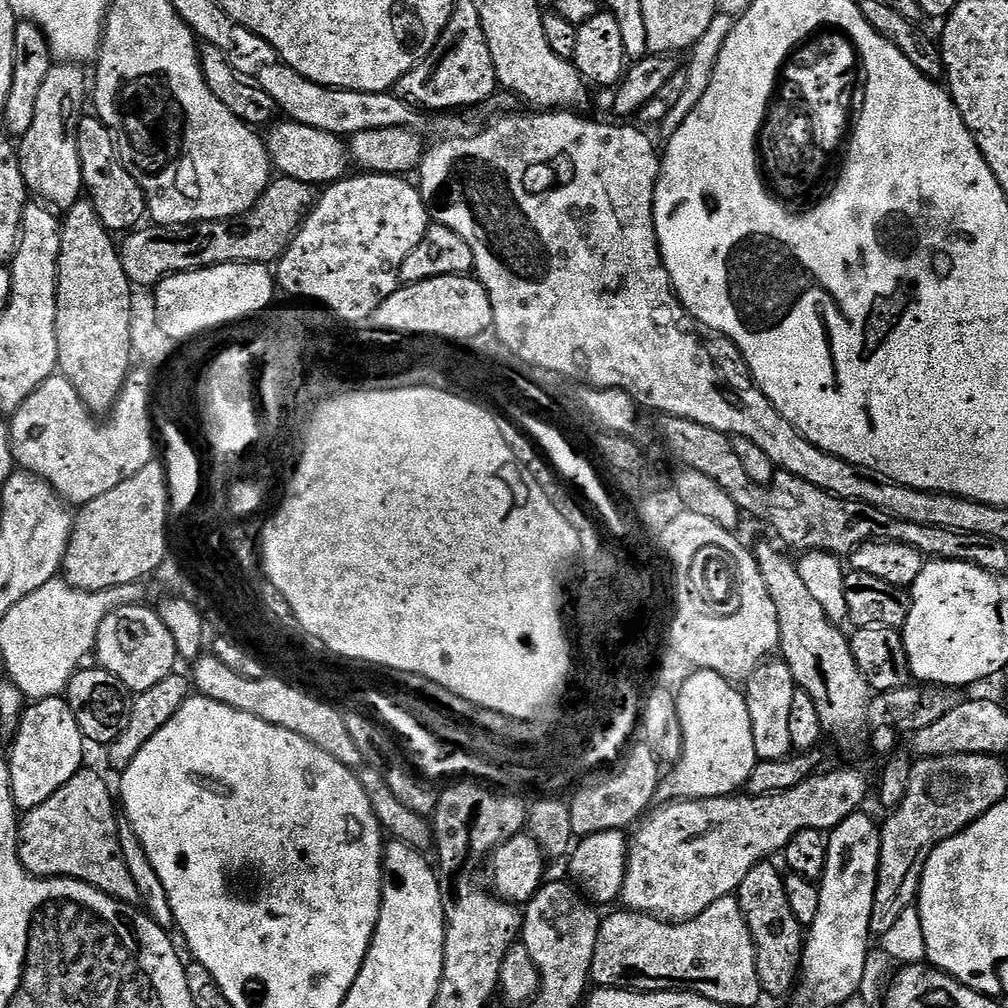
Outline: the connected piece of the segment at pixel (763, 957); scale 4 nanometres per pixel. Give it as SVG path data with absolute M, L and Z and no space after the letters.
M772 862L755 864L750 874L742 878L740 887L734 893L752 935L758 966L758 982L765 997L784 996L788 991L789 995L797 987L806 935L805 925L800 924L798 918L794 918L794 910L790 910L784 885L785 873L779 867L776 869L774 865Z

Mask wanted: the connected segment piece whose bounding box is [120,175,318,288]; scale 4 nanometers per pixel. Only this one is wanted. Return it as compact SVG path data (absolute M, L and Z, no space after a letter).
M277 175L269 180L267 190L261 194L258 202L243 216L232 220L211 220L202 224L180 225L176 228L163 226L144 226L130 232L120 244L123 269L129 281L140 286L155 287L168 275L176 272L191 272L198 268L212 267L215 264L248 263L271 265L280 259L280 255L288 249L290 242L303 222L306 210L316 203L317 189L306 182L298 182L298 178Z

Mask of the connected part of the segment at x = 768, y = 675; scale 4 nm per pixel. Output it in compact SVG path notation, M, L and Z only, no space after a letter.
M768 658L757 666L743 689L746 706L749 707L753 727L754 747L761 760L786 760L793 755L790 742L790 709L794 706L794 694L798 691L790 666L783 658Z

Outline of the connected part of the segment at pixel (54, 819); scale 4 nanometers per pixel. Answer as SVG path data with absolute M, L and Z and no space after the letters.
M85 766L76 771L62 790L54 790L42 806L27 809L19 821L16 837L24 869L32 876L81 880L121 904L135 905L140 895L120 856L120 824L110 809L100 808L100 804L111 800L113 789L108 789L107 782L91 766Z

